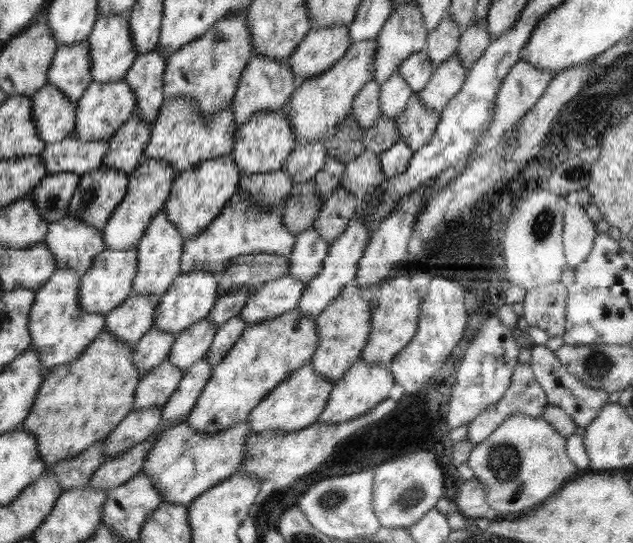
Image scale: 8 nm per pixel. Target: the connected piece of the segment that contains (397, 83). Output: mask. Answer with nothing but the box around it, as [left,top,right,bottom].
[379,67,414,118]

